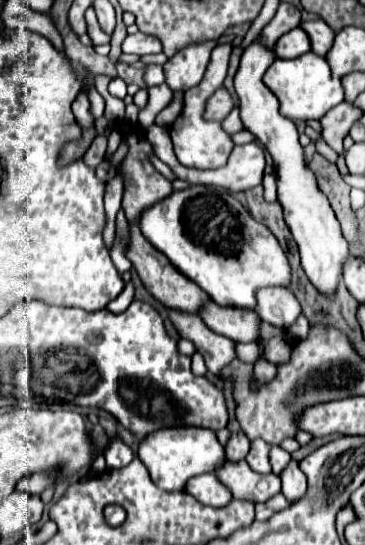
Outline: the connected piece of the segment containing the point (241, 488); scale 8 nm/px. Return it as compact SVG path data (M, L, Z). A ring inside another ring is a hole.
M226 459L226 463L222 463L214 473L230 489L234 499L248 499L254 503L262 503L272 495L280 493L278 475L254 473L246 461L232 463Z

